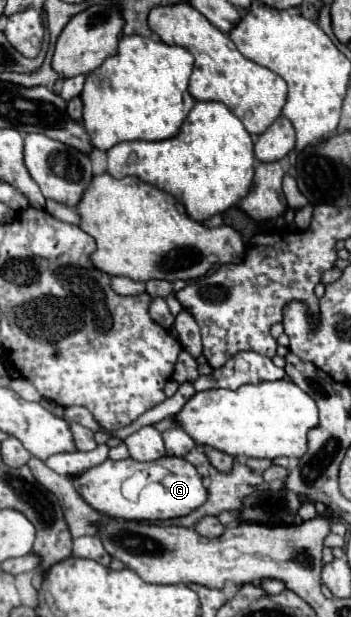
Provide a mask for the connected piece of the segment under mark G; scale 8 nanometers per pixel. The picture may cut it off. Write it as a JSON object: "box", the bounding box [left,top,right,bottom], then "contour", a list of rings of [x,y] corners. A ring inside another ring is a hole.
{"box":[74,457,208,521],"contour":[[[162,457],[152,463],[138,463],[134,459],[122,459],[122,461],[106,459],[102,465],[92,467],[88,471],[84,471],[82,475],[78,475],[74,479],[74,487],[84,497],[84,501],[90,507],[94,507],[98,513],[110,515],[116,519],[128,519],[128,521],[132,521],[132,519],[164,521],[164,519],[184,517],[184,515],[192,513],[194,509],[198,509],[208,499],[208,491],[204,487],[202,475],[198,473],[198,469],[192,463],[188,463],[182,457]],[[154,465],[162,467],[162,477],[158,477],[156,481],[148,479],[144,489],[140,487],[134,495],[128,495],[124,491],[124,485],[128,481],[132,481],[132,477],[136,477],[142,471],[152,469]]]}

